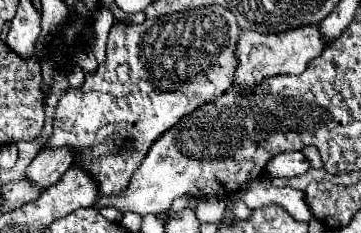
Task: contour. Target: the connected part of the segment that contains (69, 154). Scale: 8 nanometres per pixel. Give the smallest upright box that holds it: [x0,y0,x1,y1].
[27,148,73,188]

